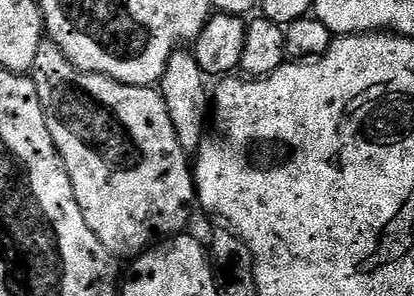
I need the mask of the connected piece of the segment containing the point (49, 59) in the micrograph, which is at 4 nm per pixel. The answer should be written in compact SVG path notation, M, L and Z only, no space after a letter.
M50 39L44 40L43 45L37 51L33 76L41 103L44 109L47 110L47 122L49 123L49 131L53 135L53 143L65 163L67 174L73 183L73 191L77 203L81 207L81 215L85 215L85 223L89 223L89 231L93 231L93 235L97 235L97 239L101 239L103 246L109 252L114 253L116 258L124 259L123 257L128 257L128 259L134 259L152 243L182 234L186 230L183 228L191 221L191 212L197 209L195 178L192 166L189 164L189 155L183 150L177 139L173 119L169 119L169 107L165 103L162 92L155 87L126 85L100 73L81 71L77 67L73 67L73 63L69 63L69 59L65 59L63 52Z

